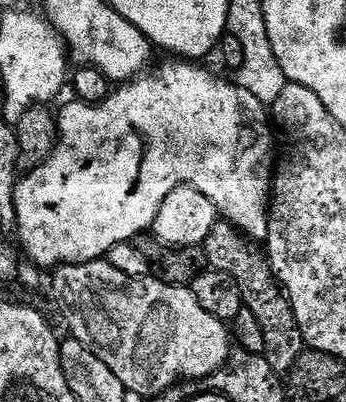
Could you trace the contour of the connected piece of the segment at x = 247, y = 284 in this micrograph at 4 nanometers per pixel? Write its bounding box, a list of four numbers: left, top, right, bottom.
[202,220,300,341]

